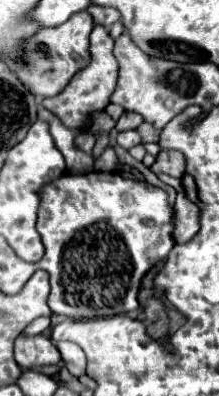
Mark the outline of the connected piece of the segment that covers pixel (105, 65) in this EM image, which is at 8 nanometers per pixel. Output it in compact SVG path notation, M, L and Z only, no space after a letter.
M95 25L93 33L91 33L89 51L91 51L91 63L85 69L81 69L75 75L75 79L59 95L43 99L43 107L49 109L53 115L57 115L59 121L69 129L81 129L85 125L85 119L89 119L89 115L93 115L93 111L103 109L109 103L109 97L117 85L119 67L117 67L117 59L113 55L113 39L105 27Z

